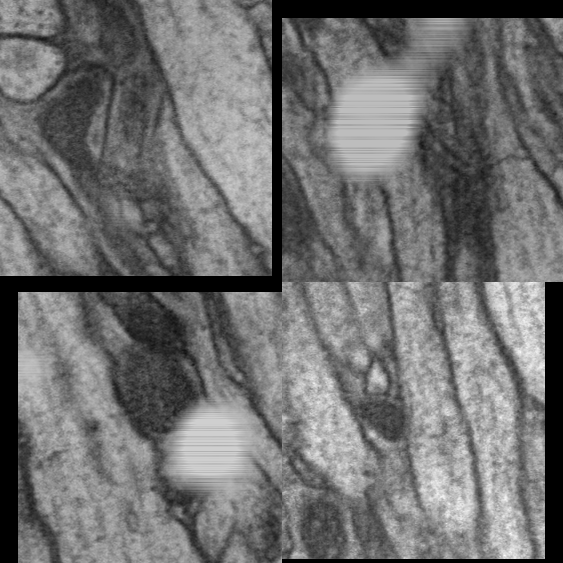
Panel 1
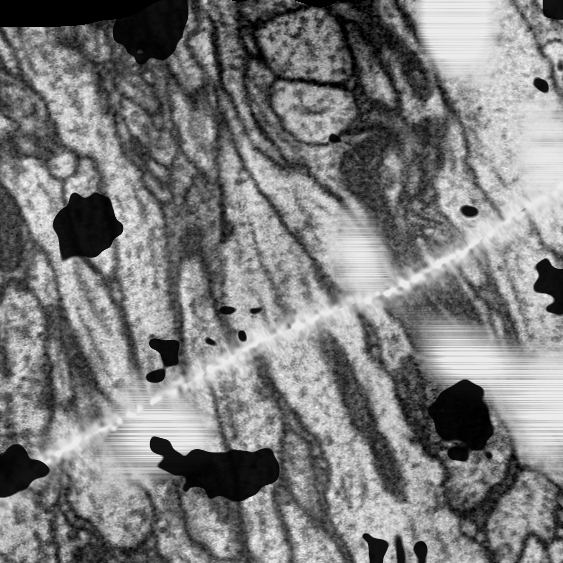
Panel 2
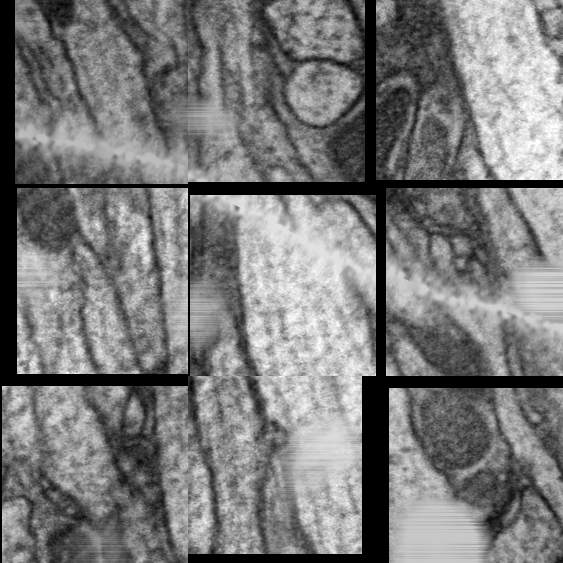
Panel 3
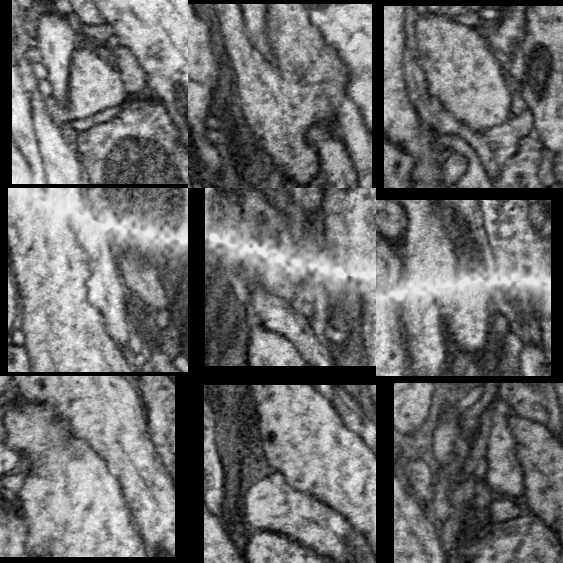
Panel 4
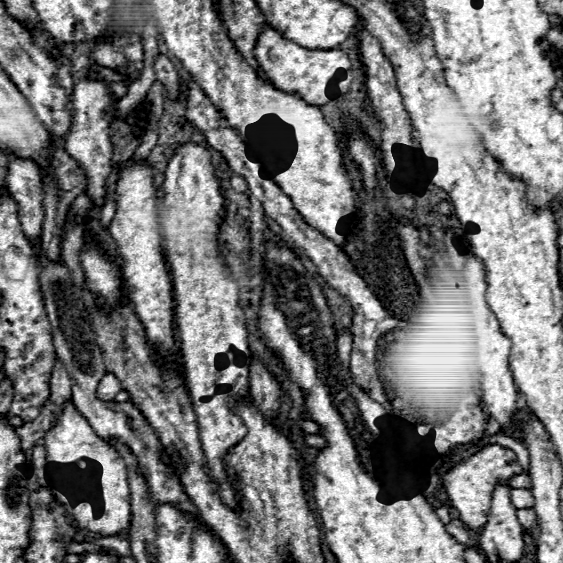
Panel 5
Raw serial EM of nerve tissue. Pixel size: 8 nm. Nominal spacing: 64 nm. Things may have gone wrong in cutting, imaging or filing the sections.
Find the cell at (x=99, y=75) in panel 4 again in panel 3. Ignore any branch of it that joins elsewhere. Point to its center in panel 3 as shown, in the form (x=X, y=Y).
(x=534, y=550)

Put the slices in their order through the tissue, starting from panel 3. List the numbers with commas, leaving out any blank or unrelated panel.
3, 1, 2, 5, 4

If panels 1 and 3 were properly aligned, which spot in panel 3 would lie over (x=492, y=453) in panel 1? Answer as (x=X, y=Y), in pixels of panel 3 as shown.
(x=230, y=472)

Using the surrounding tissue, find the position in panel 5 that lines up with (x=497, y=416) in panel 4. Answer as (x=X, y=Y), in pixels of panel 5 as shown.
(x=99, y=149)

